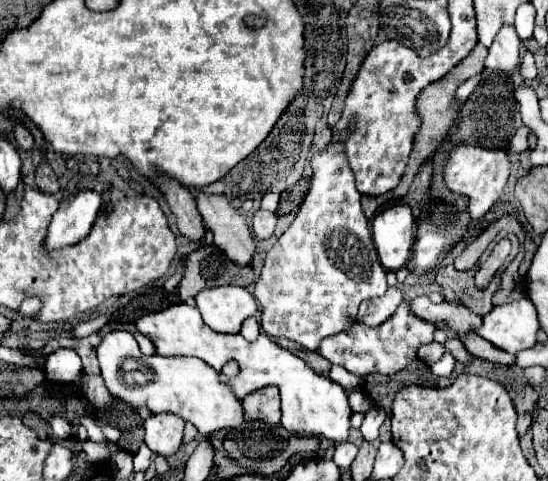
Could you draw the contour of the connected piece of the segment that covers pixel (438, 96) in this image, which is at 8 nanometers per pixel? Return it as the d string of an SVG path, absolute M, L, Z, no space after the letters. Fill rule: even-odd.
M476 43L476 47L470 51L470 55L468 55L466 59L462 59L450 73L446 73L446 77L434 81L432 85L428 85L428 87L422 91L422 95L420 95L418 101L416 101L416 107L418 107L418 111L420 111L420 115L422 115L422 125L420 125L420 131L418 131L418 135L416 135L416 139L414 139L414 149L412 149L412 153L410 153L410 161L408 161L406 173L404 173L404 177L402 177L402 181L400 181L400 185L398 185L396 189L388 191L388 193L384 193L384 195L380 195L380 197L366 197L366 195L362 197L362 209L364 209L364 215L366 215L368 219L372 219L372 217L376 215L376 211L380 211L382 207L386 207L386 205L390 205L390 203L402 199L402 197L408 193L410 183L412 183L412 179L418 175L420 167L436 153L436 149L440 149L442 141L446 139L446 135L448 135L450 129L454 127L454 123L456 123L456 119L458 119L458 113L460 113L460 107L454 107L456 89L458 89L460 83L464 83L466 79L470 79L472 75L476 75L476 73L480 73L480 71L484 69L486 53L488 53L488 49L486 49L484 45L480 45L480 43Z

